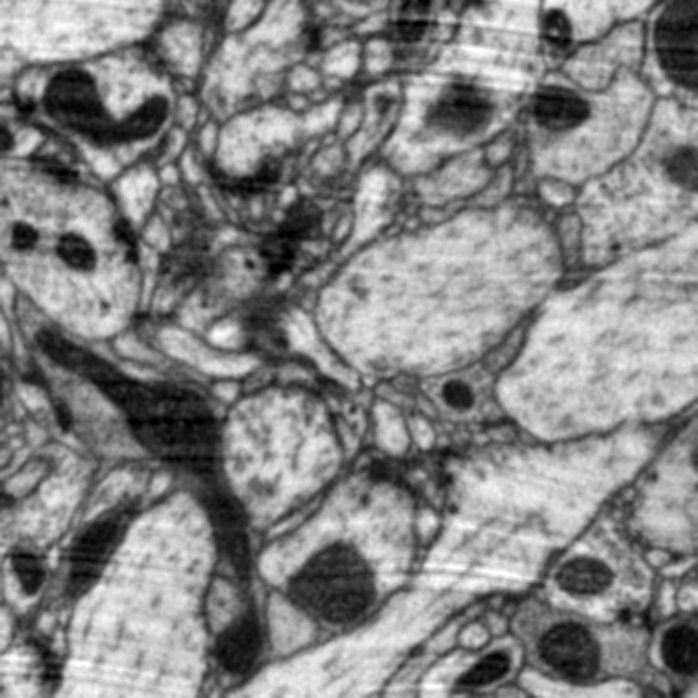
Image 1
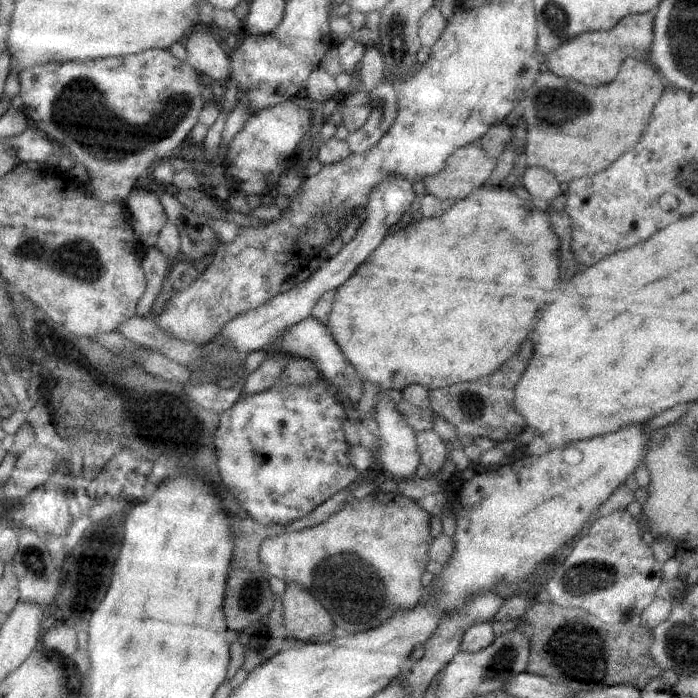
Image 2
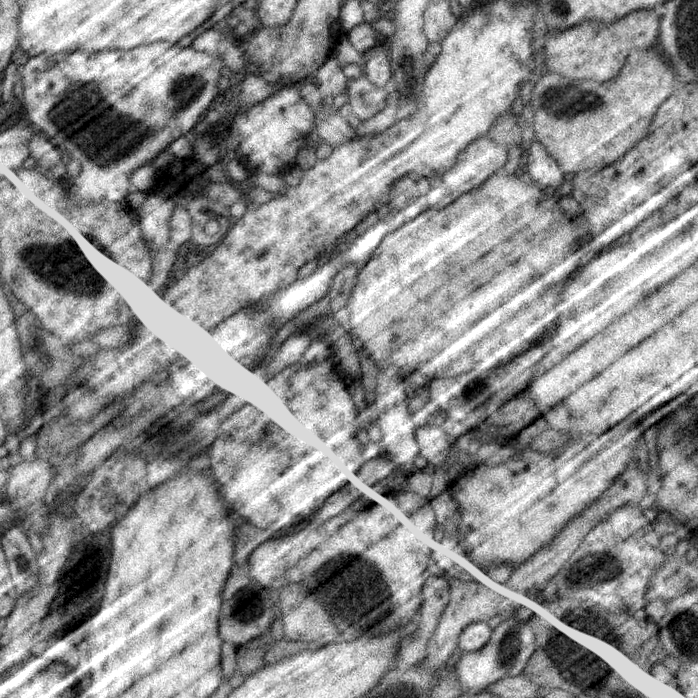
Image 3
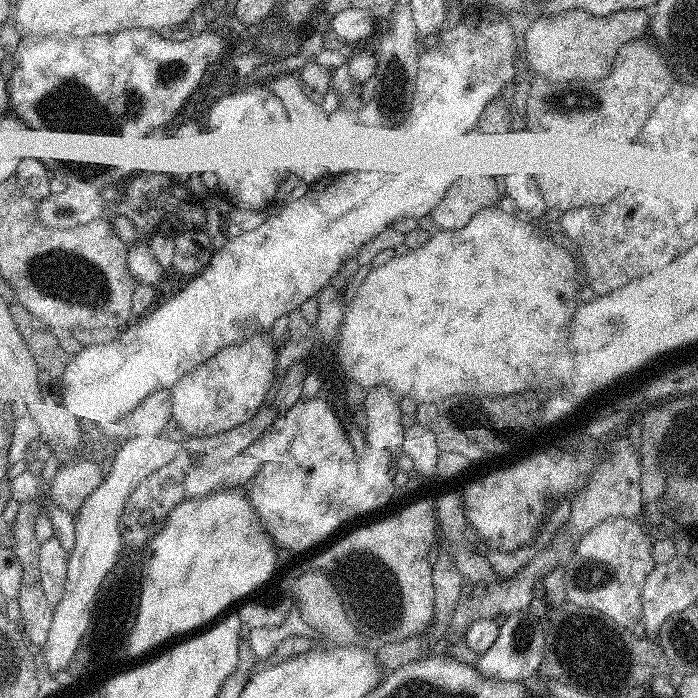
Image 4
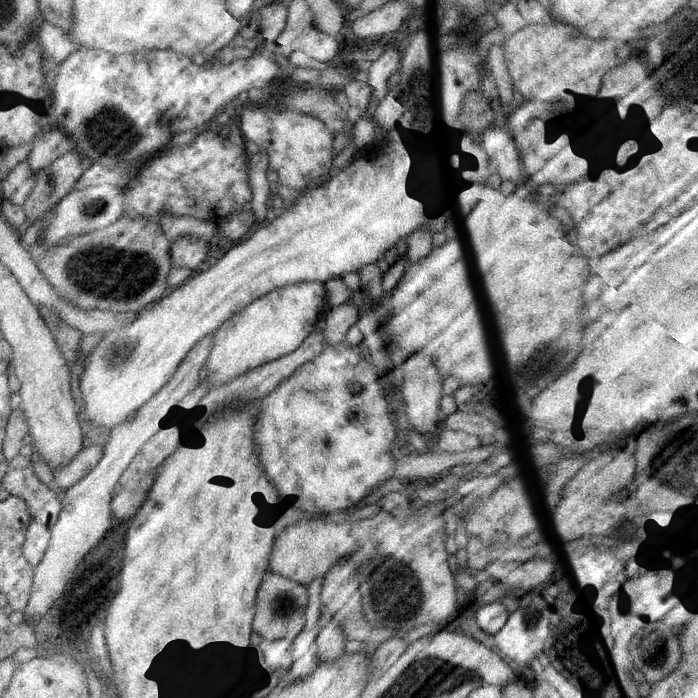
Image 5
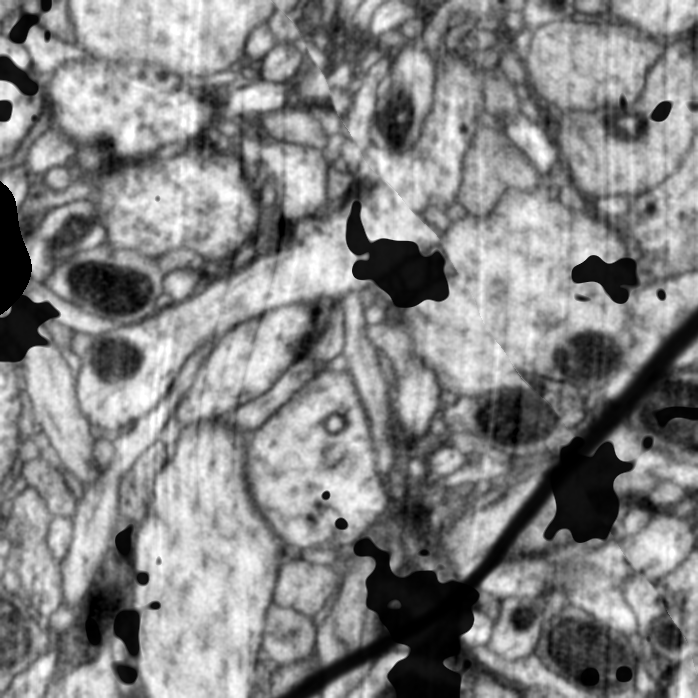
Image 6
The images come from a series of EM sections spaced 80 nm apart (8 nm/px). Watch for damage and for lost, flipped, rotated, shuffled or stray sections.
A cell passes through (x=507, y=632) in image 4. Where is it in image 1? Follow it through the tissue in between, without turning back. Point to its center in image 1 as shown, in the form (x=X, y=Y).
(x=454, y=677)

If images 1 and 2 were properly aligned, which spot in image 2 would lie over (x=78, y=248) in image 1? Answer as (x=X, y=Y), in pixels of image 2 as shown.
(x=83, y=253)

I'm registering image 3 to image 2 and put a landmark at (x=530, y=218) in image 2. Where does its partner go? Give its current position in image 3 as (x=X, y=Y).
(x=537, y=209)

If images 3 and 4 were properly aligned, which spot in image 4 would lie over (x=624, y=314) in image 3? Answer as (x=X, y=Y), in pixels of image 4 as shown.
(x=616, y=368)

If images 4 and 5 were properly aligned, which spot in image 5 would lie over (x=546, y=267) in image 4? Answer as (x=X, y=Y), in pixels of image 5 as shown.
(x=544, y=255)

